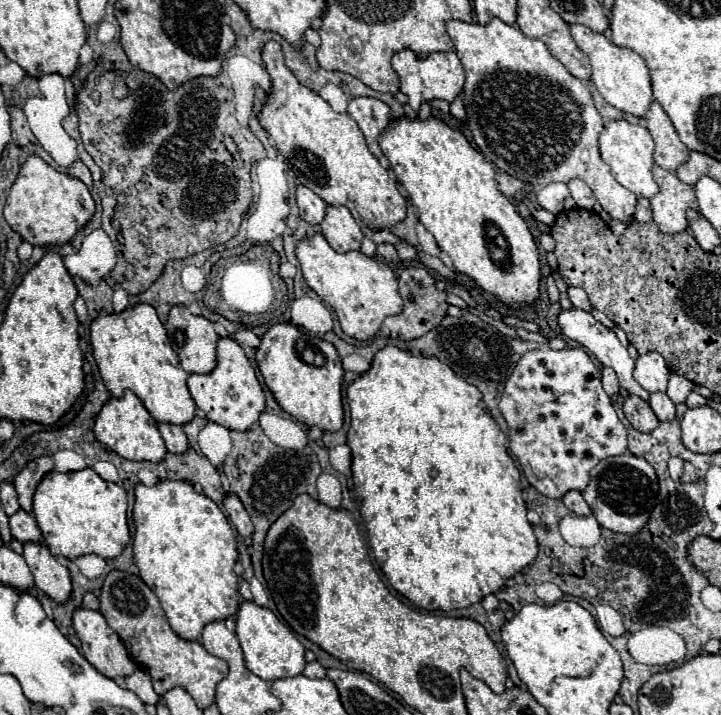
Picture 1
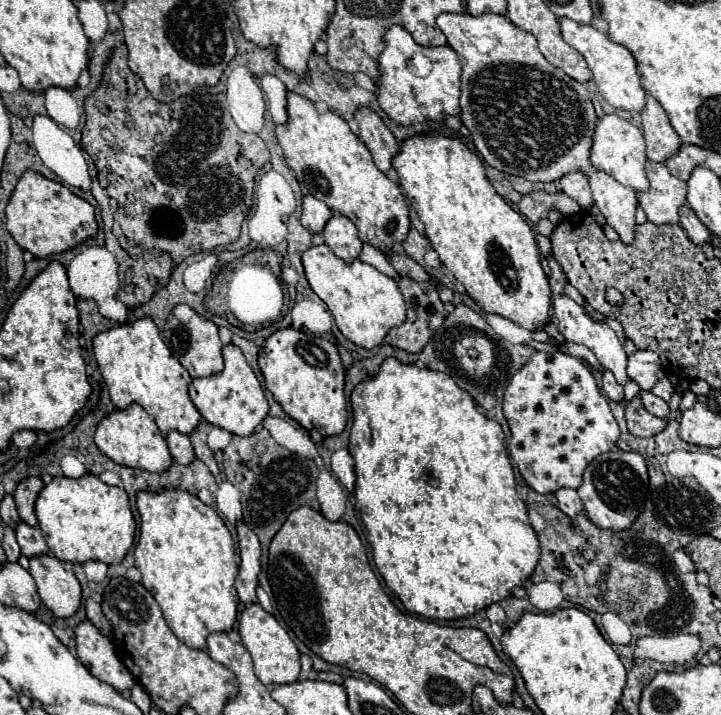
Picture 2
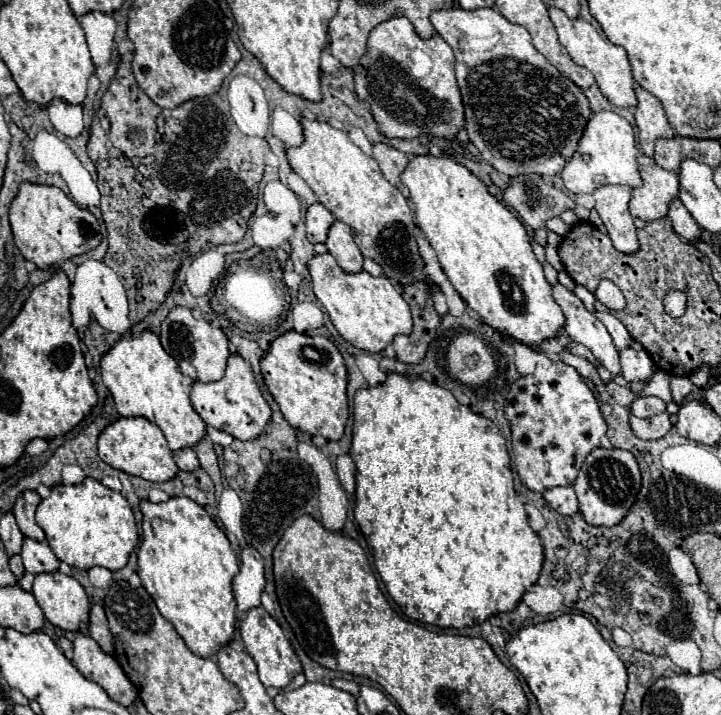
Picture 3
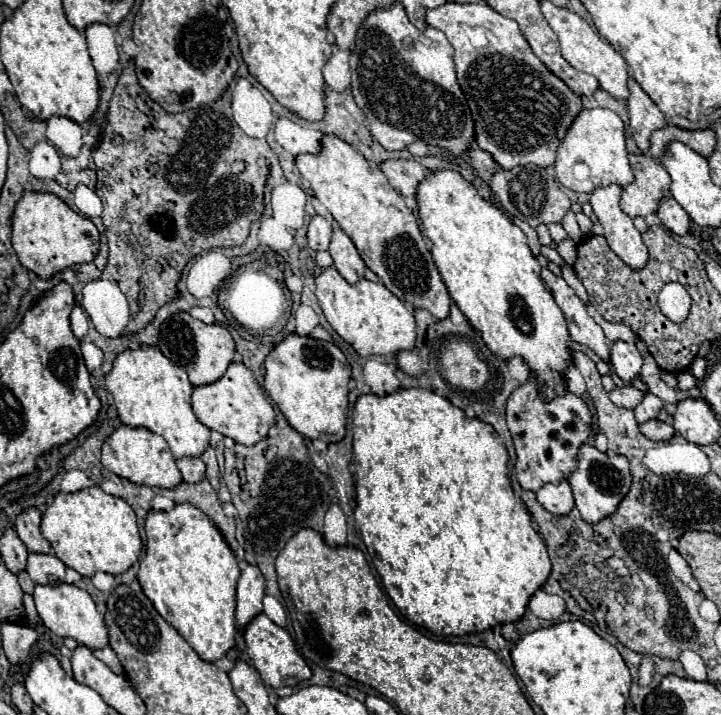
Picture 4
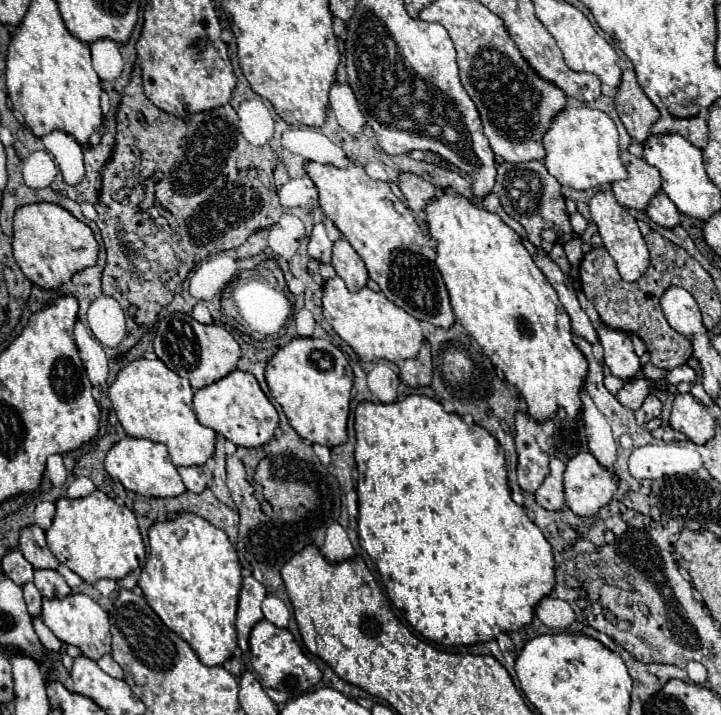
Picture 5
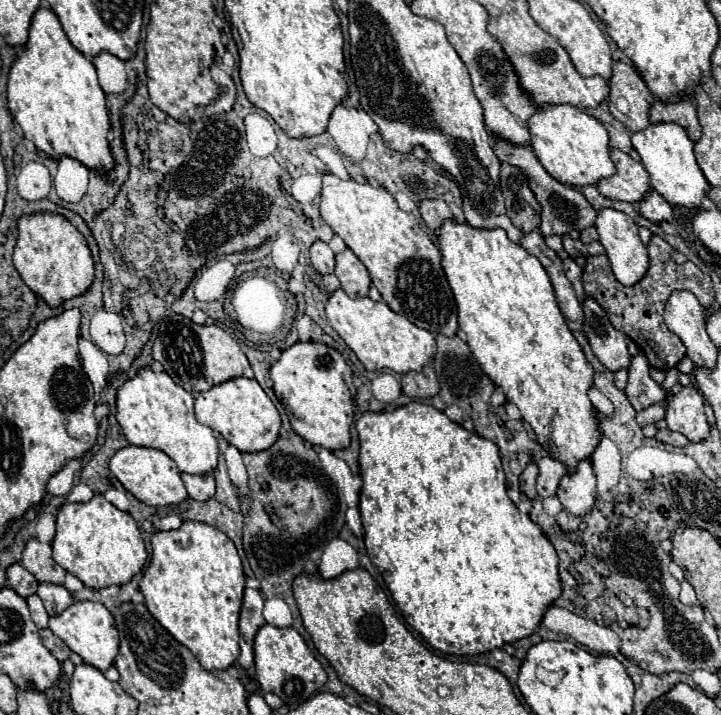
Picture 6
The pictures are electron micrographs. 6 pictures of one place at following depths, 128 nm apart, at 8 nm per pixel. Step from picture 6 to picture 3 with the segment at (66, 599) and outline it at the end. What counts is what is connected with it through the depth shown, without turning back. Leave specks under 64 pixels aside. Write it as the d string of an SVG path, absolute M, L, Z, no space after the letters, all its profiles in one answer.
M24 538L20 556L24 560L26 572L30 572L34 576L52 574L52 572L58 572L58 568L60 568L60 560L54 556L54 552L50 550L50 546L46 542L36 542L36 540Z

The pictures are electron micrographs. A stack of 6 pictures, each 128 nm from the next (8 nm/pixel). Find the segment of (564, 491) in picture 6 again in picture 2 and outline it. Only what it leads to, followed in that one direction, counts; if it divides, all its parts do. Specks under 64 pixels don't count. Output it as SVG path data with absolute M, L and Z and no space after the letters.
M612 448L610 452L596 456L584 470L584 480L582 486L578 488L578 496L584 504L584 514L588 516L588 520L598 528L608 530L626 530L640 514L640 508L644 508L646 492L648 492L648 472L644 458L636 452L624 452L620 448Z

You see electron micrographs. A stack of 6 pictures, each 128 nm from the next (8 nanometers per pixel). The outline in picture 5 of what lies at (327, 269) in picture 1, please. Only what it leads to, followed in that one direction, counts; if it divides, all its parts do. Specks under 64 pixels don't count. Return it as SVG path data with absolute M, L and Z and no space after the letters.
M338 276L328 280L324 286L322 312L326 322L348 346L352 346L362 362L384 358L398 364L408 358L416 358L424 344L424 332L414 316L396 308L396 304L392 304L382 292L372 292L368 286L358 292L348 292Z

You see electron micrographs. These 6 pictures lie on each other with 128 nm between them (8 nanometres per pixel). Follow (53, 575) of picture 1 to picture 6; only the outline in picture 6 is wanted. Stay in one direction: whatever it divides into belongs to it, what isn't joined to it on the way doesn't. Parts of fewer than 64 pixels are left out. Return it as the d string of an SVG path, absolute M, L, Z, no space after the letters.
M74 602L68 606L60 616L50 618L48 626L72 652L82 656L82 660L100 672L106 672L112 664L114 658L120 650L120 638L118 638L118 628L114 622L114 616L110 610L100 604L100 602Z

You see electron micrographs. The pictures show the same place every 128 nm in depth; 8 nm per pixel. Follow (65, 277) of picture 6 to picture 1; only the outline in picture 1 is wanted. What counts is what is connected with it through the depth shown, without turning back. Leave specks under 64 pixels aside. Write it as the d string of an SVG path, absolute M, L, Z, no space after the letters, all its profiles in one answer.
M30 156L24 162L4 206L4 218L10 228L32 246L62 246L70 242L92 216L94 200L88 188L80 180L54 170L38 156Z

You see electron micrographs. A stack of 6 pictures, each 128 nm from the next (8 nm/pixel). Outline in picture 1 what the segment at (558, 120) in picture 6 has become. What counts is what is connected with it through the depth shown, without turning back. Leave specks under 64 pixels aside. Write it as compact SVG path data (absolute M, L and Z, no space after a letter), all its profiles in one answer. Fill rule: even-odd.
M612 120L604 126L600 134L600 154L608 162L614 178L628 190L632 190L636 196L650 198L658 192L658 186L652 178L652 152L654 152L654 140L650 132L644 126L634 126L626 120ZM574 178L574 180L568 182L568 188L570 188L570 196L574 198L574 202L576 202L578 208L592 210L592 206L594 206L594 194L592 194L592 190L588 188L588 184L584 180Z

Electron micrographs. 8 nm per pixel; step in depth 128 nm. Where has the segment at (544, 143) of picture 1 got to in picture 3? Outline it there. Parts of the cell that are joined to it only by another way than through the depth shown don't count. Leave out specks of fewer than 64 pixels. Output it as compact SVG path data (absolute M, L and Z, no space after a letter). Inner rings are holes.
M448 8L448 10L436 10L430 14L430 22L436 28L436 32L450 44L450 48L454 50L456 56L456 80L458 80L458 88L462 92L462 100L464 100L464 108L466 108L466 130L468 130L468 138L470 142L480 150L482 158L492 164L498 172L506 174L506 176L516 176L516 174L540 174L544 178L548 176L556 176L560 174L560 170L564 168L564 160L570 158L576 152L576 144L582 136L582 130L590 118L590 106L588 106L588 98L584 96L584 92L568 78L564 78L534 46L532 46L532 38L528 34L528 30L520 24L512 24L508 22L500 12L496 12L494 8L476 8L476 10L464 10L464 8ZM600 186L594 192L596 200L596 212L600 214L608 236L614 244L614 248L622 254L634 254L638 252L638 236L634 218L628 212L628 200L630 200L630 188L626 186Z

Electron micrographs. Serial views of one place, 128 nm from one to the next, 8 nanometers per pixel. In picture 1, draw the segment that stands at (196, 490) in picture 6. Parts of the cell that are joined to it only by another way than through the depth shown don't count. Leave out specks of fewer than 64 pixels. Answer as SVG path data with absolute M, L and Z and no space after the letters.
M158 424L158 430L166 442L168 452L172 454L184 454L188 450L188 438L182 430L182 426L174 426L174 424Z

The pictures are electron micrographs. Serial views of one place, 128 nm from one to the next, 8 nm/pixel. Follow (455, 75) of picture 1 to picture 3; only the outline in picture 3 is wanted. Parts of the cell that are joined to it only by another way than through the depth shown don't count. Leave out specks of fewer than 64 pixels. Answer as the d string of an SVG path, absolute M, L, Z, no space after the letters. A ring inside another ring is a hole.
M394 16L374 26L366 42L366 54L354 68L354 84L356 96L368 102L378 132L386 138L412 140L420 134L428 134L454 140L464 128L464 106L454 78L452 48L438 34L428 40L420 38L408 18ZM412 50L422 50L432 60L432 68L424 78L416 78L408 72Z

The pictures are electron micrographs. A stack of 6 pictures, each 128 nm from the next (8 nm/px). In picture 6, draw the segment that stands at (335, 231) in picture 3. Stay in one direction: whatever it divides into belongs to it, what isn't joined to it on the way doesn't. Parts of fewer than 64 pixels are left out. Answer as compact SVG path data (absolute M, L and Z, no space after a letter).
M344 250L336 254L336 276L342 282L342 290L350 298L368 296L370 290L370 276L366 266L354 256L352 250Z

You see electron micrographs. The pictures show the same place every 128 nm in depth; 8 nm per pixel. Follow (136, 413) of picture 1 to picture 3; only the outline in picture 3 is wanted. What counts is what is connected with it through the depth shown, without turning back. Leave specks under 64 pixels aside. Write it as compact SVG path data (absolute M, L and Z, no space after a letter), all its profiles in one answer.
M120 418L112 422L98 438L98 454L108 466L150 482L166 482L178 472L162 430L146 418Z

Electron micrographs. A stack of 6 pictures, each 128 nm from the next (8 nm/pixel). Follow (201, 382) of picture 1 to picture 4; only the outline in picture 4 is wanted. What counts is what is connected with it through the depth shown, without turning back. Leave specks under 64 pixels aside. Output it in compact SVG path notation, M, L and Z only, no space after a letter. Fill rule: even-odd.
M286 336L266 358L264 390L278 404L286 422L304 438L322 442L340 442L344 438L348 414L350 364L342 350L324 340L310 336ZM230 364L220 380L194 388L192 410L204 426L244 446L254 446L264 440L268 436L270 426L276 422L272 404L268 402L264 390L258 386L254 374L244 364Z

